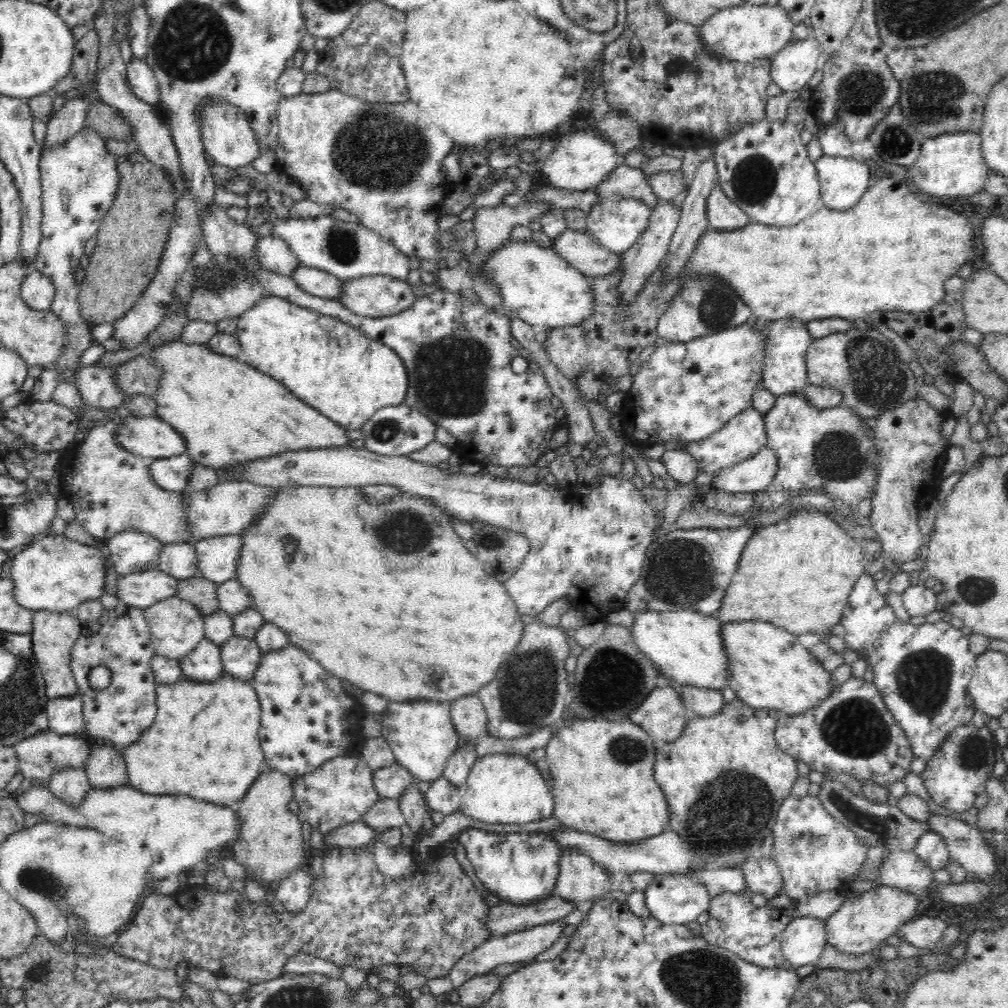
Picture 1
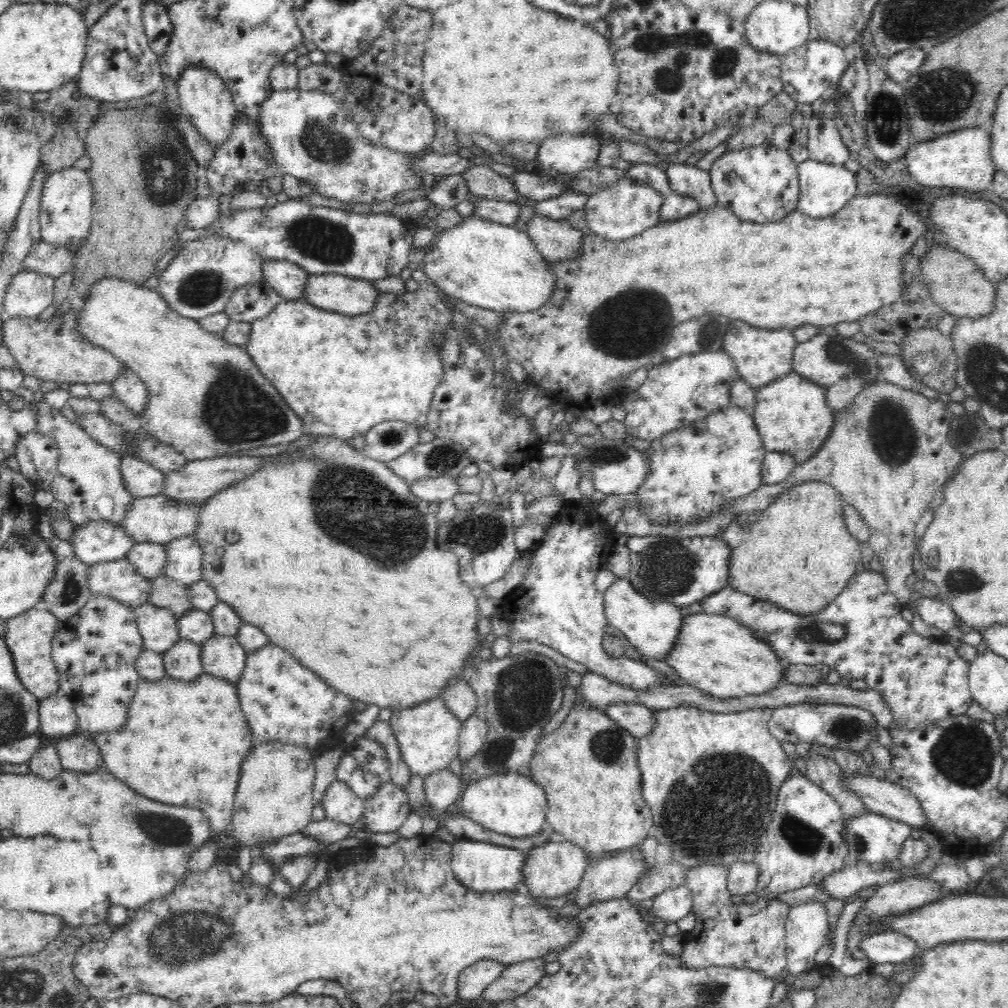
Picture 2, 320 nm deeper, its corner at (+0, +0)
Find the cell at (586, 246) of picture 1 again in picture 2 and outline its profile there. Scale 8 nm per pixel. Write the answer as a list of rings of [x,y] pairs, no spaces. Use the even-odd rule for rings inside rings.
[[[536,214],[527,223],[525,233],[548,261],[568,261],[580,254],[586,233],[564,220],[552,220]]]

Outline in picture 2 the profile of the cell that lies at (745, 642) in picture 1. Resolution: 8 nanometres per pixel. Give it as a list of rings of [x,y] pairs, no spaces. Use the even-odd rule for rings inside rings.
[[[704,612],[689,614],[683,618],[675,643],[663,661],[672,667],[684,685],[693,686],[702,693],[720,699],[736,699],[776,690],[783,684],[787,664],[780,660],[768,643],[755,636],[747,626],[740,624],[736,618]]]

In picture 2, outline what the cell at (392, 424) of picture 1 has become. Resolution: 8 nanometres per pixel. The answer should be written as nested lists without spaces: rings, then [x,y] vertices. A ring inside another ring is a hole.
[[[402,420],[380,422],[364,435],[362,449],[366,456],[386,463],[412,450],[420,429]]]

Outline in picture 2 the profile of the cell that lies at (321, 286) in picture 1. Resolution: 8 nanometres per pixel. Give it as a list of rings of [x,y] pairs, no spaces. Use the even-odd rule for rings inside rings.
[[[264,261],[264,281],[282,300],[298,299],[308,286],[310,273],[290,261]]]

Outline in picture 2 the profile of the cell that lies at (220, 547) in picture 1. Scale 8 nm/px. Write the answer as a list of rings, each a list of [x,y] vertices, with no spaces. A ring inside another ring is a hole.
[[[192,535],[175,538],[165,544],[166,562],[163,574],[186,585],[201,581],[203,552]]]

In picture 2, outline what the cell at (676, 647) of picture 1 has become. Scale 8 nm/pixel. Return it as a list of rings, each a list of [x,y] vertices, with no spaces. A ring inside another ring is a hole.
[[[617,577],[603,592],[605,617],[612,628],[618,628],[629,643],[647,660],[664,660],[671,651],[683,621],[681,607],[670,602],[648,600],[636,592],[630,579]]]

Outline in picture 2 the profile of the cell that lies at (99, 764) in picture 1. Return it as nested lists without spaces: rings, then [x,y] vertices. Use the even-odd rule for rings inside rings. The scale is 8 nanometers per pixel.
[[[77,733],[53,743],[65,771],[96,773],[105,770],[99,746],[89,734]]]

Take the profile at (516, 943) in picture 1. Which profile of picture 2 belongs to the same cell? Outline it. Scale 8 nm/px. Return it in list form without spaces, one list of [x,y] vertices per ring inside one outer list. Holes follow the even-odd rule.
[[[480,960],[460,974],[457,984],[457,996],[465,1001],[476,1000],[482,996],[484,988],[496,981],[507,967],[506,964],[495,960]]]

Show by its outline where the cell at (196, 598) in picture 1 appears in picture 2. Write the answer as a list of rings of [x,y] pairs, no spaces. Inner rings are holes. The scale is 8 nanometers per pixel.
[[[162,574],[151,579],[151,585],[153,591],[147,598],[148,604],[171,610],[177,617],[193,608],[185,583]]]

